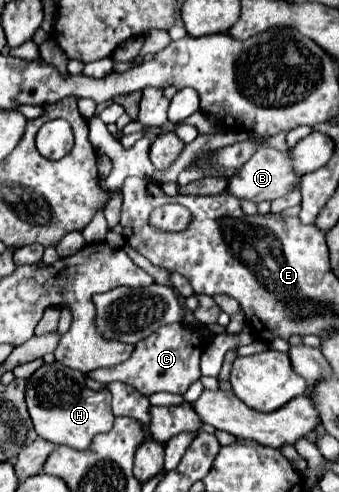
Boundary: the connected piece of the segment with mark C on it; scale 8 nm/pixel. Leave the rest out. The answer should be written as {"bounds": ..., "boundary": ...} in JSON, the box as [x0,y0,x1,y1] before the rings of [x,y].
{"bounds":[88,322,202,396],"boundary":[[[180,322],[166,324],[160,326],[148,338],[140,340],[134,346],[130,360],[122,362],[120,366],[94,370],[88,374],[88,377],[101,384],[108,384],[114,380],[126,382],[144,396],[150,396],[154,392],[184,394],[188,386],[200,378],[200,354],[202,354],[202,334],[198,330]]]}

